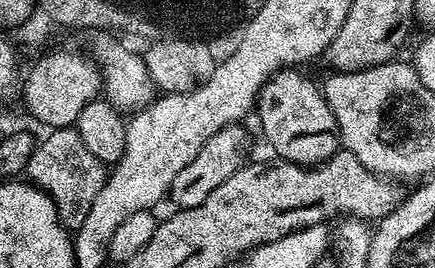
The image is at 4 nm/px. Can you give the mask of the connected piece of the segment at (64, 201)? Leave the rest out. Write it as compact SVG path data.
M56 127L36 142L27 162L26 178L51 199L59 220L68 229L77 229L89 214L101 185L107 180L105 164L89 151L75 127Z

